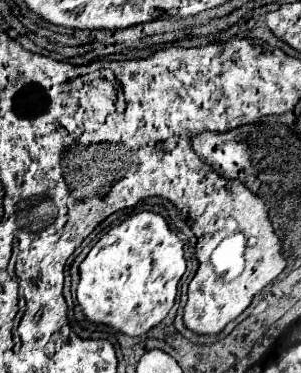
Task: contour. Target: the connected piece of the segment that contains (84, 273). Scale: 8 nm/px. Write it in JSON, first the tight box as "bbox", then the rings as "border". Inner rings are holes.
{"bbox":[77,211,185,335],"border":[[[141,211],[109,229],[83,259],[77,303],[93,323],[109,325],[125,335],[143,335],[171,311],[179,279],[185,273],[181,239],[153,211]]]}

